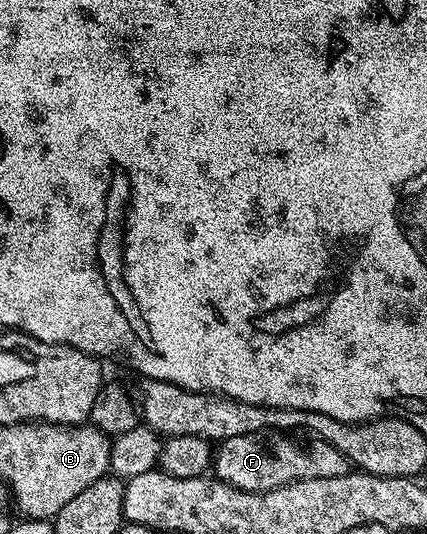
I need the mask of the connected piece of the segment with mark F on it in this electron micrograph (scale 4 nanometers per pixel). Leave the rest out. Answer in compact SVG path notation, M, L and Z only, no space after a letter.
M271 431L266 435L250 433L249 435L233 435L233 439L225 439L218 442L213 453L213 473L226 485L237 487L241 491L253 491L254 493L264 493L270 489L276 489L282 485L288 485L294 481L304 481L305 479L333 479L345 475L349 471L349 462L337 447L325 443L325 439L308 435L299 431L294 434L295 441L287 438L288 434L283 431Z

